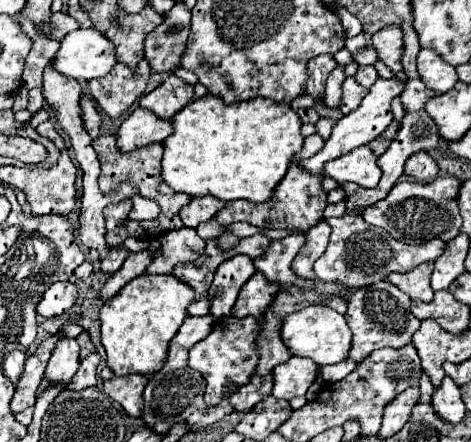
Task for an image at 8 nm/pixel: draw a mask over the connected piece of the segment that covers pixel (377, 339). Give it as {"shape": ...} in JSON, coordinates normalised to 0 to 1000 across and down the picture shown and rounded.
{"shape":[[[822,633],[800,638],[792,647],[749,656],[741,679],[737,679],[737,710],[732,710],[732,724],[737,724],[737,733],[749,751],[749,778],[745,778],[737,814],[766,819],[792,792],[805,792],[805,787],[817,787],[817,783],[826,783],[826,787],[864,783],[873,774],[873,760],[885,751],[885,742],[894,733],[868,706],[868,692],[873,692],[868,670],[847,661],[847,652],[826,643]]]}

